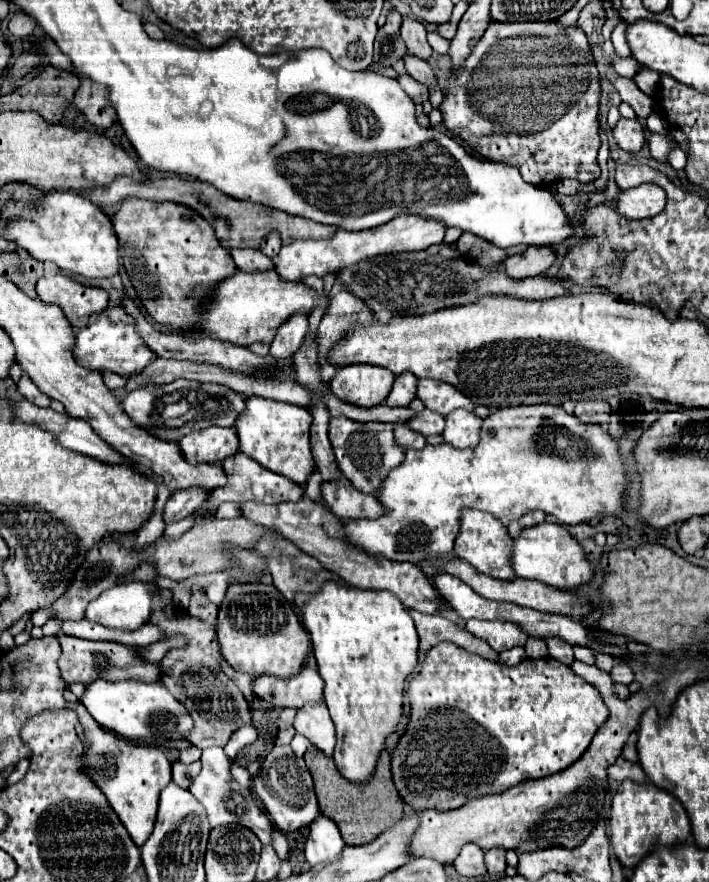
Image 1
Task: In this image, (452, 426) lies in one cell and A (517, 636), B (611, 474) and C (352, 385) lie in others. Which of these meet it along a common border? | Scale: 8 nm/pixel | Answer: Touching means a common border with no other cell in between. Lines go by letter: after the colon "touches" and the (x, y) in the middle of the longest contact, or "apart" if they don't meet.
A: apart
B: touches (467, 447)
C: apart

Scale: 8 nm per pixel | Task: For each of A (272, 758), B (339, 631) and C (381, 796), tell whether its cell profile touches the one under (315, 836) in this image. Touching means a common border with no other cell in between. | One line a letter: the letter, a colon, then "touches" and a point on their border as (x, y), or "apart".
A: touches (313, 820)
B: apart
C: touches (337, 827)

